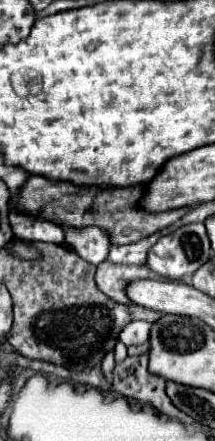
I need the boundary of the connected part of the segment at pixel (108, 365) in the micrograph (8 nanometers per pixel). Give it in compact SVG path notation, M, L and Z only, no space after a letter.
M114 351L108 352L101 363L101 369L105 379L111 382L113 379L112 371L115 367Z

